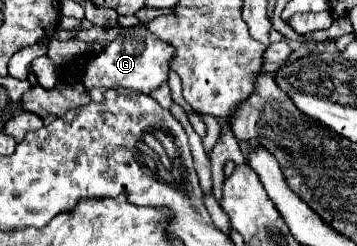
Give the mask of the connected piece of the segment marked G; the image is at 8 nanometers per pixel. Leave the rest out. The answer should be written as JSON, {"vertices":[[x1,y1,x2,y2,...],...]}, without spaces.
{"vertices":[[143,24,133,28,121,28,119,36,113,42,109,42,99,56,87,62,83,86,87,88,87,94,91,96,93,102,101,102,105,90,119,86,149,94,167,80,169,60,173,58,173,54,175,50,167,42,161,42,157,36,153,36]]}

